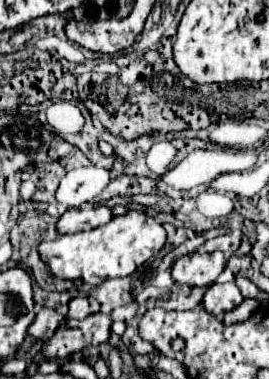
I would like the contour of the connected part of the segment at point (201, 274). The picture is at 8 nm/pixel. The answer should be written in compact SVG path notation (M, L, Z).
M223 252L213 254L187 254L175 260L173 264L173 278L177 284L187 286L211 286L217 276L225 270L225 256Z

